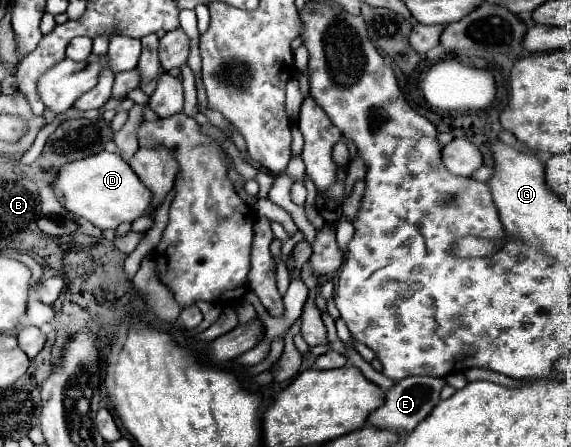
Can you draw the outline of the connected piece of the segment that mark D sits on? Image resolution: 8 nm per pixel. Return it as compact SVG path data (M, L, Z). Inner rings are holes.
M107 151L63 165L57 171L53 187L59 191L67 211L91 221L99 229L117 229L117 225L123 221L131 223L133 219L145 215L151 205L151 191L119 155Z

